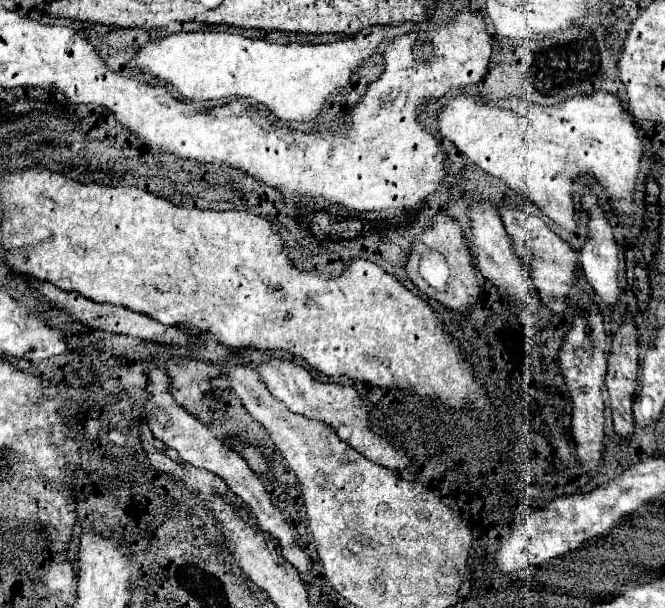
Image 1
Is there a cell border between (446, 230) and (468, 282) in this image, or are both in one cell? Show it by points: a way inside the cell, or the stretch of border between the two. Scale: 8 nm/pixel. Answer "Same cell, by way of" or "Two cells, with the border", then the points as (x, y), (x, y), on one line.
Same cell, by way of (452, 236), (456, 264)

